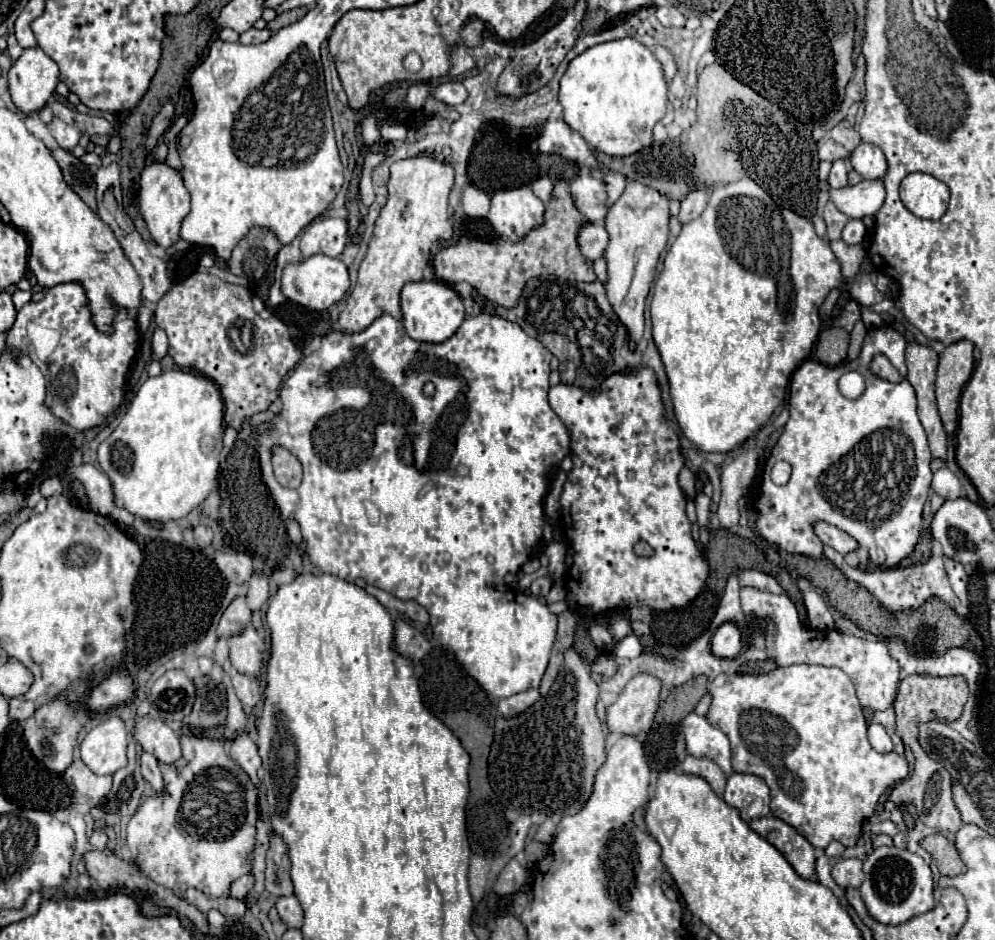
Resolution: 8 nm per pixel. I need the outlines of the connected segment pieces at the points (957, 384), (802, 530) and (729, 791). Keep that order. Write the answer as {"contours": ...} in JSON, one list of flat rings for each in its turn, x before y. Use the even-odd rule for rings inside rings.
{"contours":[[[958,341,948,345,946,351,940,355,936,377,936,399,938,413,948,437,952,437,958,427,960,395,974,369,972,349,974,345,970,341]],[[878,327,866,335,862,351,852,363,826,367,814,359,806,359,792,373,788,391,790,419,784,425,784,431,764,465,762,483,753,503,758,511,756,527,764,539,776,543,784,551,806,555,810,559,822,559,824,549,822,541,814,533,814,523,824,521,854,537,862,547,868,549,872,563,882,569,896,567,904,557,914,551,922,529,922,509,928,499,928,489,932,481,932,455,928,449,926,433,916,415,914,387,906,379,904,347,906,339,898,331,890,327],[874,355,886,355,904,379,900,383,890,383,882,377,876,377,868,369],[846,371,860,371,866,379,866,389,858,399,846,399,838,391,838,379],[782,459,792,465,792,477,784,487,774,485,770,479,770,467]],[[732,773,728,777,724,801,738,809,747,822,770,813,770,789,756,775]]]}

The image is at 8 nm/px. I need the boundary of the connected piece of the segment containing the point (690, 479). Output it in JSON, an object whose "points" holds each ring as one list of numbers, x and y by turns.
{"points":[[684,467,678,475,678,481,680,481,680,487,682,487,682,493,686,495,686,499,694,499,696,497,696,491,694,491,694,475,688,467]]}

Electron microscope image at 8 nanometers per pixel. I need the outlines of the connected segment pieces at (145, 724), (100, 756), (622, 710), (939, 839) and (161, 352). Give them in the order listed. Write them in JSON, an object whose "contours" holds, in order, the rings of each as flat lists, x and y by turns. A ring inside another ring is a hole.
{"contours":[[[140,717,134,723,134,737,146,753,152,753,160,763,172,765,182,757,178,735,160,719]],[[110,717,96,725,80,743,82,761,96,775,112,775,126,767,128,729,120,717]],[[636,675,620,693,616,703,608,707,606,731,620,735,640,735,652,725,658,709,660,681,650,675]],[[930,835,920,841,920,845,932,855,940,875,956,877,964,873,964,863,960,863,960,855,956,855,954,843,946,841,942,835]],[[162,329,154,331,152,351,154,351,154,359,162,359,166,355,166,351,168,351,168,339,166,339,166,333]]]}

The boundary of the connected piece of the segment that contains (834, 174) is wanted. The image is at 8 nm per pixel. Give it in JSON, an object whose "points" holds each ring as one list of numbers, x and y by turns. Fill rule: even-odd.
{"points":[[836,159,832,163,832,169,830,169,830,177,828,177,828,183,830,187,846,187,848,185,848,179,846,179,846,165,844,165,844,159]]}

